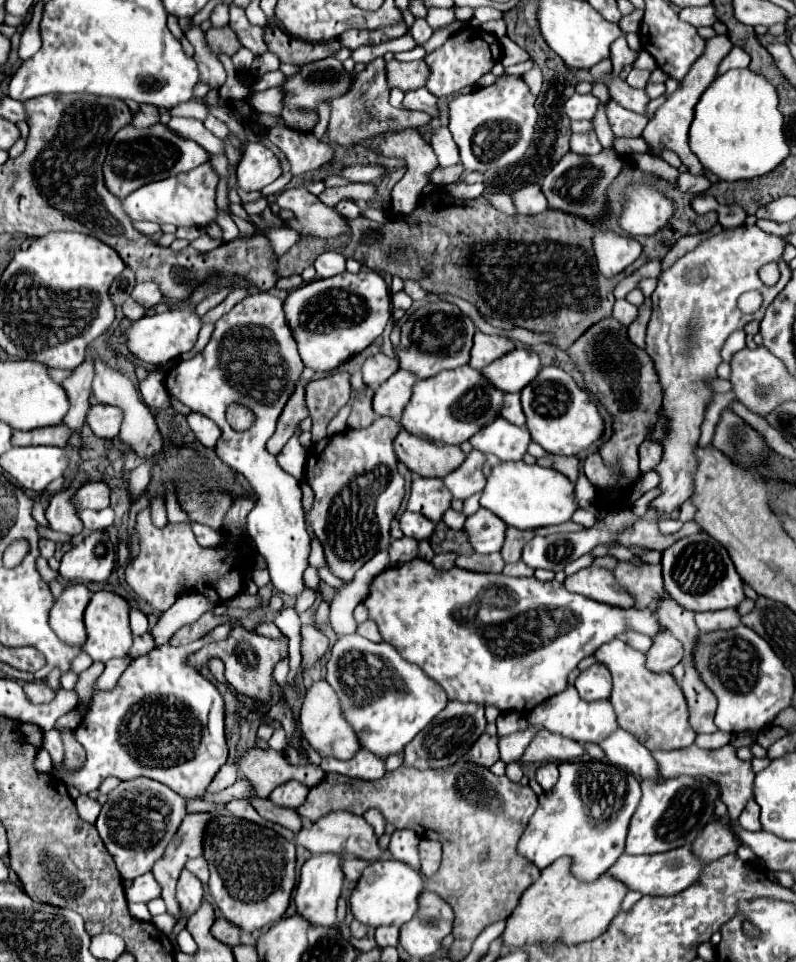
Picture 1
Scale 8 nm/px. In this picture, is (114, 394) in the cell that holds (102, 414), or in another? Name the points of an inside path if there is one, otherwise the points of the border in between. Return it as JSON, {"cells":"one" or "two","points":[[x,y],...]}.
{"cells":"two","points":[[97,402],[108,404],[122,410],[122,424],[118,436]]}

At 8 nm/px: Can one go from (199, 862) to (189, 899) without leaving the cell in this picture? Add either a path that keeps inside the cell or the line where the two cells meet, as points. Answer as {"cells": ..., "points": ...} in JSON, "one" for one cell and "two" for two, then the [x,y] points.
{"cells":"two","points":[[185,868],[188,869],[188,871],[191,871],[196,877],[198,877],[198,879],[203,883],[203,886],[205,888]]}

